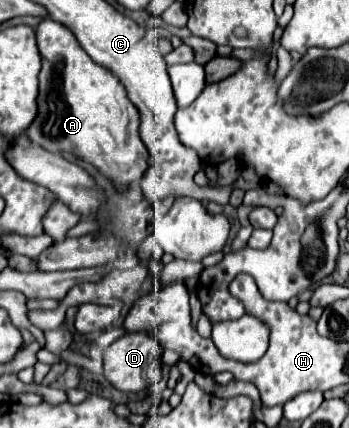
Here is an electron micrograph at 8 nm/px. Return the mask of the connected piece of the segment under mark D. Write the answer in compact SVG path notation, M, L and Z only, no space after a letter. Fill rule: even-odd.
M151 331L125 333L123 337L119 337L115 343L111 343L105 349L103 371L113 387L117 387L119 391L135 393L135 391L147 389L149 385L153 385L161 379L161 357L163 357L163 347L159 345L157 337L151 335Z

